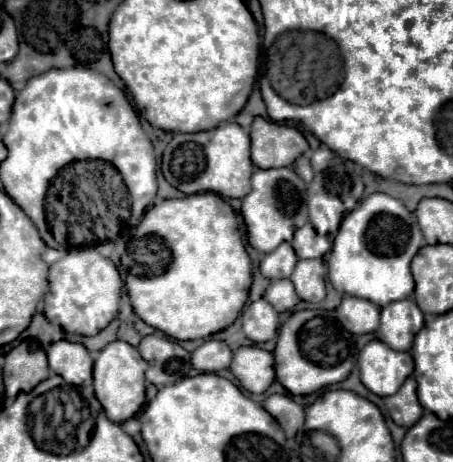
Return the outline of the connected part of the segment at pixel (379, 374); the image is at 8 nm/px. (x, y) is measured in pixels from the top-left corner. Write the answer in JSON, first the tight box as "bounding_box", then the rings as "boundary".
{"bounding_box":[357,341,413,397],"boundary":[[[369,341],[357,359],[363,385],[379,397],[393,395],[413,373],[413,357],[405,351],[389,349],[383,341]]]}

